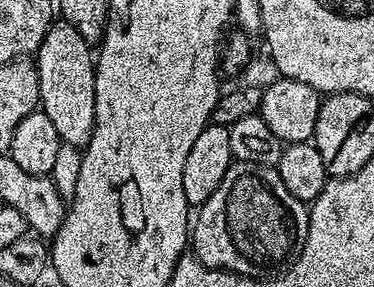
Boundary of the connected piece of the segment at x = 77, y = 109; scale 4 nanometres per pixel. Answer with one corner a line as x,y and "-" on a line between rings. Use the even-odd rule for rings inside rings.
57,20
50,26
47,36
43,36
43,44
37,49
35,61
39,72
40,109
45,111
51,124
55,124
55,132
59,132
64,145
78,148
88,146
95,124
95,54
90,43
85,42
69,22

